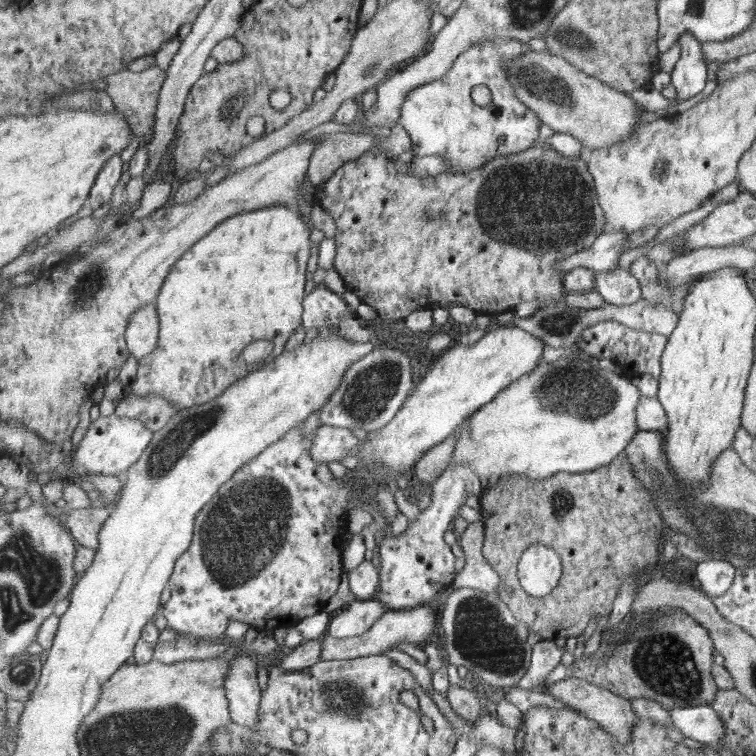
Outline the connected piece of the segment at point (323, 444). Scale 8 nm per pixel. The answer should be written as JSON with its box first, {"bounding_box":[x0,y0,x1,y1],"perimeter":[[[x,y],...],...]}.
{"bounding_box":[311,424,360,462],"perimeter":[[[321,424],[315,445],[311,445],[311,454],[315,462],[333,462],[355,453],[360,448],[351,429]]]}

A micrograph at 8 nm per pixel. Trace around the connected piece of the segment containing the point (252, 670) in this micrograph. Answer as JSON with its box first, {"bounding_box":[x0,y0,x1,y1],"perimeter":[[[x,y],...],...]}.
{"bounding_box":[225,654,263,731],"perimeter":[[[252,654],[235,657],[225,684],[232,721],[251,731],[258,728],[259,706],[263,696],[254,661]]]}

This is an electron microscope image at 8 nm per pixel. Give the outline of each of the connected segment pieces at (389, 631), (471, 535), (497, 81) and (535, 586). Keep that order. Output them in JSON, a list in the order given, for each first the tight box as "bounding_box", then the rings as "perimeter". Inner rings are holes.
[{"bounding_box":[322,604,440,661],"perimeter":[[[427,604],[419,606],[415,609],[401,611],[387,611],[379,621],[368,631],[361,636],[349,638],[335,638],[325,636],[325,641],[322,642],[322,661],[333,661],[342,659],[357,659],[361,657],[383,655],[383,652],[395,650],[401,642],[411,642],[413,645],[422,647],[423,644],[429,641],[435,630],[435,619],[439,615],[440,610],[428,608]]]},{"bounding_box":[452,520,503,595],"perimeter":[[[483,520],[475,521],[468,523],[467,530],[458,538],[466,564],[456,573],[452,583],[455,589],[473,588],[490,595],[499,593],[503,585],[501,576],[483,554],[485,533]]]},{"bounding_box":[400,36,542,175],"perimeter":[[[497,36],[483,39],[459,55],[443,78],[411,90],[402,107],[400,124],[409,134],[413,155],[443,156],[451,173],[467,175],[497,157],[534,147],[539,141],[542,119],[519,99],[507,77],[507,62],[529,51],[531,46],[517,39]],[[479,84],[489,86],[493,92],[493,102],[487,107],[477,106],[471,98],[471,90]]]},{"bounding_box":[519,543,563,597],"perimeter":[[[535,543],[523,552],[519,568],[523,589],[531,597],[547,597],[561,580],[563,560],[554,547]]]}]

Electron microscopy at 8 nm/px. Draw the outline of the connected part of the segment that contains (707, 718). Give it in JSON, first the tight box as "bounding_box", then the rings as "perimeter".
{"bounding_box":[668,705,727,744],"perimeter":[[[712,705],[679,707],[668,710],[672,724],[681,736],[700,743],[718,744],[727,735],[722,717]]]}

